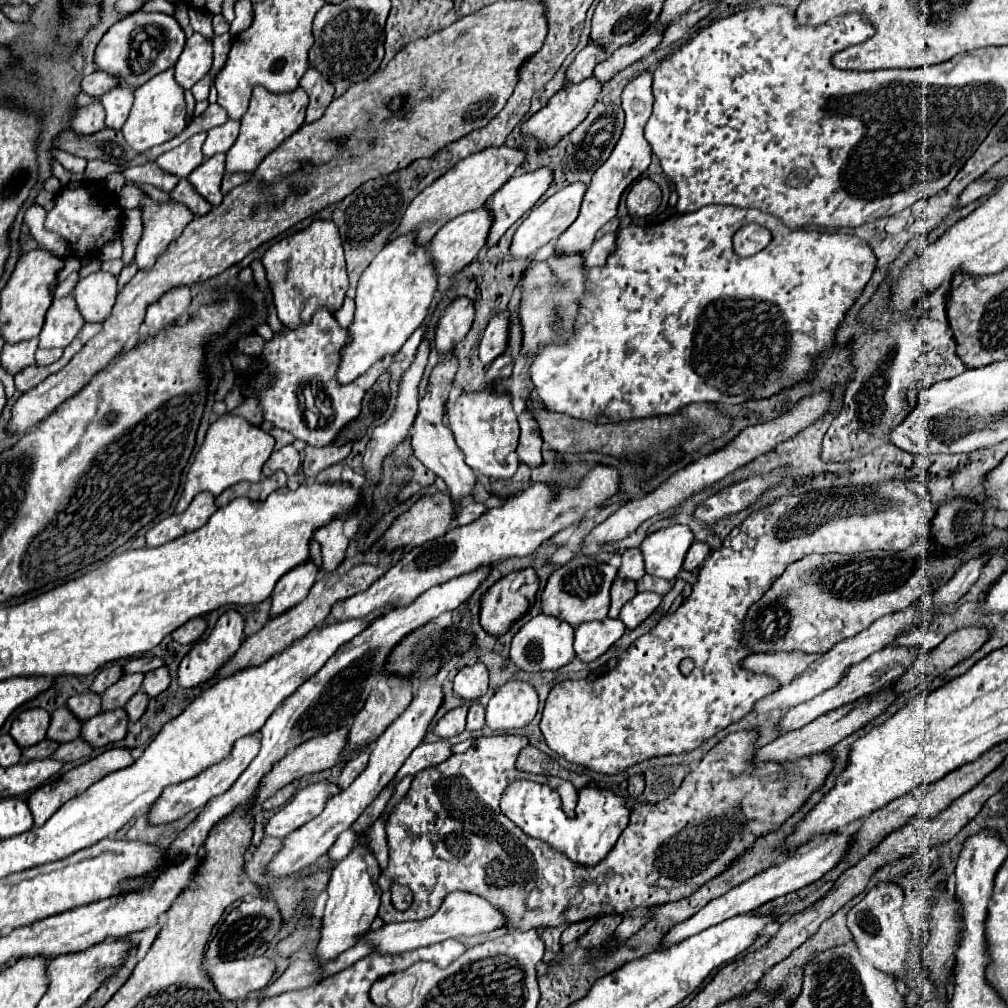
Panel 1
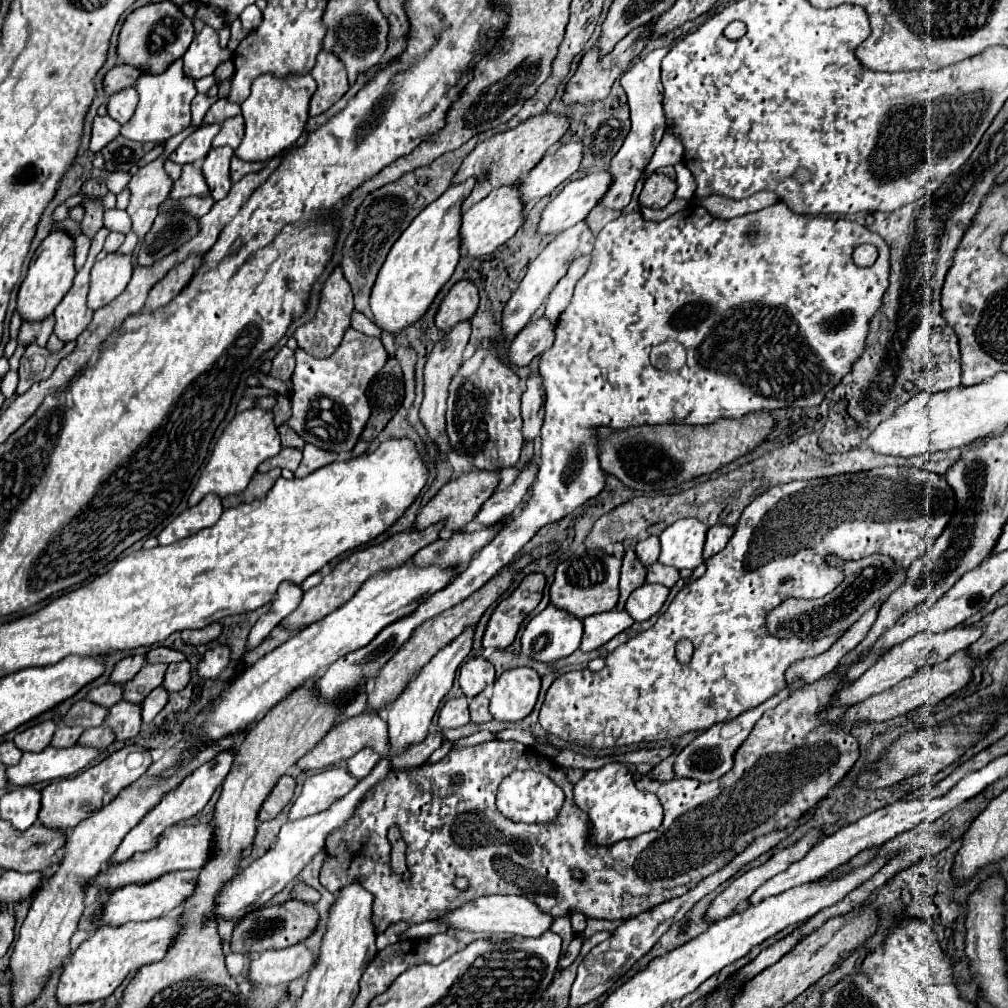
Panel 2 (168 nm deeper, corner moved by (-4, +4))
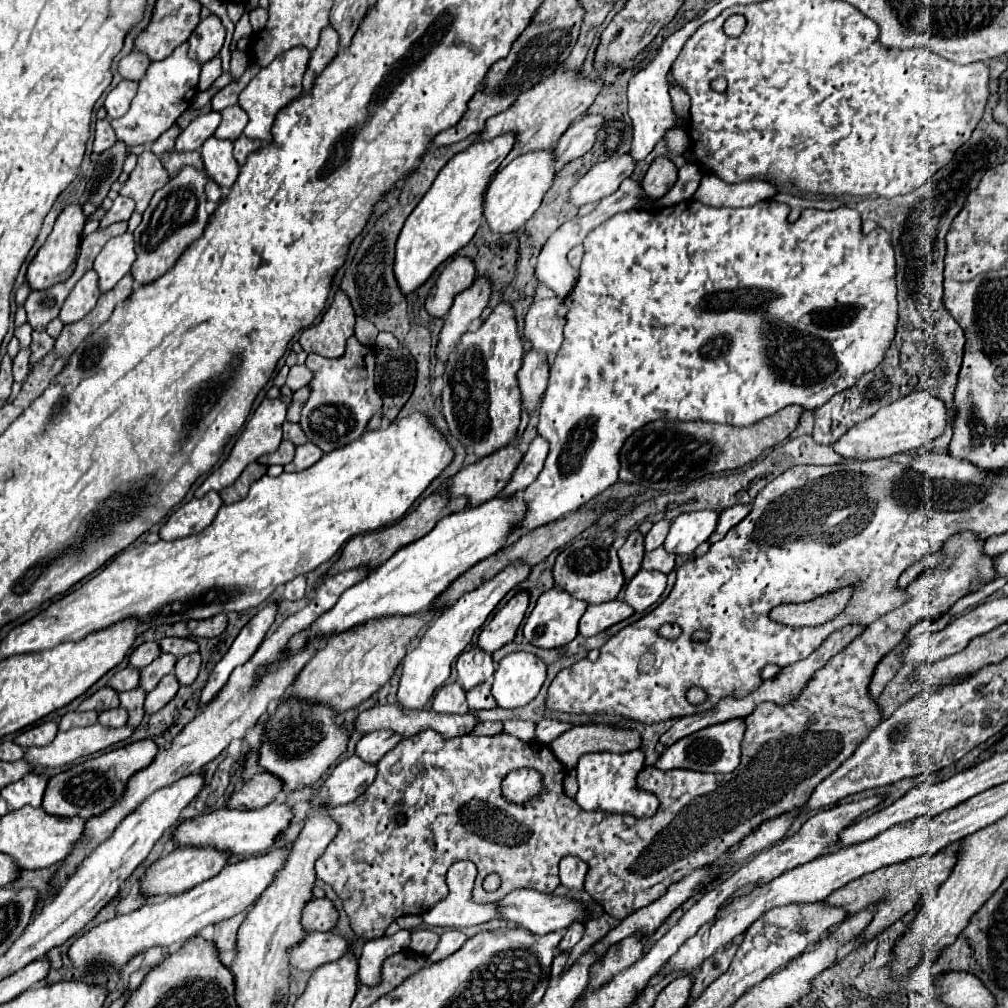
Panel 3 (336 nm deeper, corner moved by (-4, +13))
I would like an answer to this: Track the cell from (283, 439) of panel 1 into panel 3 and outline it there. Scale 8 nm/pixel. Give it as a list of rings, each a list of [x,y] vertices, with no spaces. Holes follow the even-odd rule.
[[[290,421],[284,423],[284,439],[292,441],[294,445],[304,445],[306,443],[306,435],[302,433],[300,425],[298,423],[290,423]]]

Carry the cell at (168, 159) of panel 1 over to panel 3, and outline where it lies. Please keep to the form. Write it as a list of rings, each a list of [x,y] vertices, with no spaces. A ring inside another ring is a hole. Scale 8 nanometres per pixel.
[[[210,111],[206,115],[196,117],[176,139],[176,149],[178,151],[198,151],[202,143],[214,135],[216,127],[220,125],[220,113]]]

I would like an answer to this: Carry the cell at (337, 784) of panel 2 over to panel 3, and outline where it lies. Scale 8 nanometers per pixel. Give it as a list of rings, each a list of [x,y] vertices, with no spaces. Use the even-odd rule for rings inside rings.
[[[352,755],[334,767],[332,775],[326,779],[326,783],[318,789],[316,797],[312,799],[312,807],[346,805],[358,799],[360,793],[372,785],[374,777],[376,765],[370,765],[362,761],[358,755]]]

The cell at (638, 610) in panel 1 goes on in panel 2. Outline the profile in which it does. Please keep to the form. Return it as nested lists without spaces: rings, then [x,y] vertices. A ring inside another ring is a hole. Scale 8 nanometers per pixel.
[[[644,584],[634,590],[626,602],[626,612],[634,618],[634,622],[644,622],[664,606],[668,598],[668,588],[662,584]]]

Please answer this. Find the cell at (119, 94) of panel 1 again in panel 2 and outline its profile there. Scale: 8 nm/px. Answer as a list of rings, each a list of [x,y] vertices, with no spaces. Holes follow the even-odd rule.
[[[126,88],[122,92],[116,92],[110,96],[110,102],[108,102],[108,114],[118,120],[120,124],[126,124],[134,110],[136,110],[136,104],[138,104],[138,94],[134,88]]]

